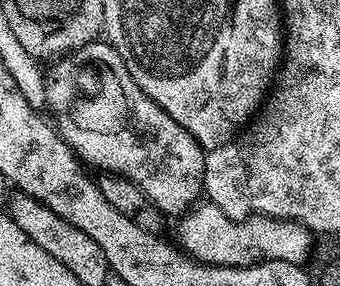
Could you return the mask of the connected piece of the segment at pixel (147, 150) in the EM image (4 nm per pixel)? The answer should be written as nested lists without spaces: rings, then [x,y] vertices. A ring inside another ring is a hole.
[[[88,43],[70,58],[60,58],[52,67],[55,68],[45,75],[46,110],[51,111],[55,130],[71,150],[88,168],[100,167],[100,172],[121,175],[139,186],[164,216],[182,216],[203,191],[205,148],[189,132],[181,129],[157,101],[150,99],[137,81],[133,81],[129,69],[125,69],[125,61],[121,61],[110,43]],[[70,62],[75,67],[92,63],[99,70],[103,84],[96,95],[78,95],[79,87],[71,76]]]

